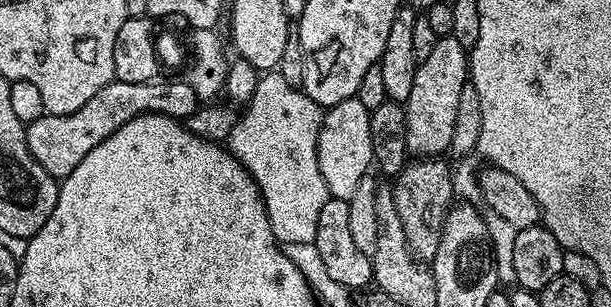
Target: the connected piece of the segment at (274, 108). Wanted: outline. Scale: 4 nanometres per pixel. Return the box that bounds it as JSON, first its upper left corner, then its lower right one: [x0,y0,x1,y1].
[228,69,330,245]

